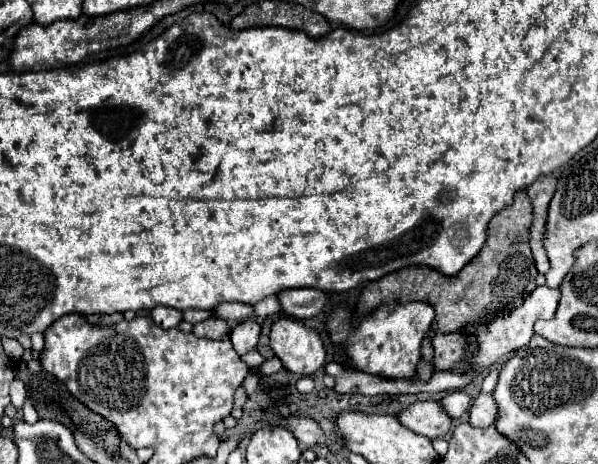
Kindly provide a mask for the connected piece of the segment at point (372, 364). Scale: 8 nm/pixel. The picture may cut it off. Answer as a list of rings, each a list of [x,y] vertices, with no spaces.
[[[406,303],[396,307],[382,307],[374,313],[370,313],[364,321],[360,321],[360,327],[350,325],[352,313],[344,307],[336,307],[330,315],[328,329],[332,335],[332,341],[338,345],[336,361],[342,363],[342,357],[346,357],[354,363],[358,371],[380,375],[380,377],[410,377],[416,371],[418,359],[420,359],[420,341],[430,331],[430,325],[434,321],[434,309],[428,303]]]

